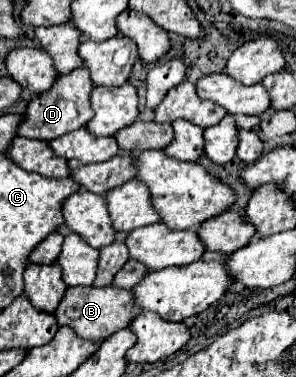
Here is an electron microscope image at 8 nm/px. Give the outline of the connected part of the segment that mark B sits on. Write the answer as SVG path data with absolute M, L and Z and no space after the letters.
M75 286L75 288L67 288L63 300L59 302L53 314L59 326L73 328L79 338L91 340L91 342L103 342L113 332L127 328L127 324L133 320L133 314L135 314L133 294L131 290L123 290L115 286L105 286L105 288Z

